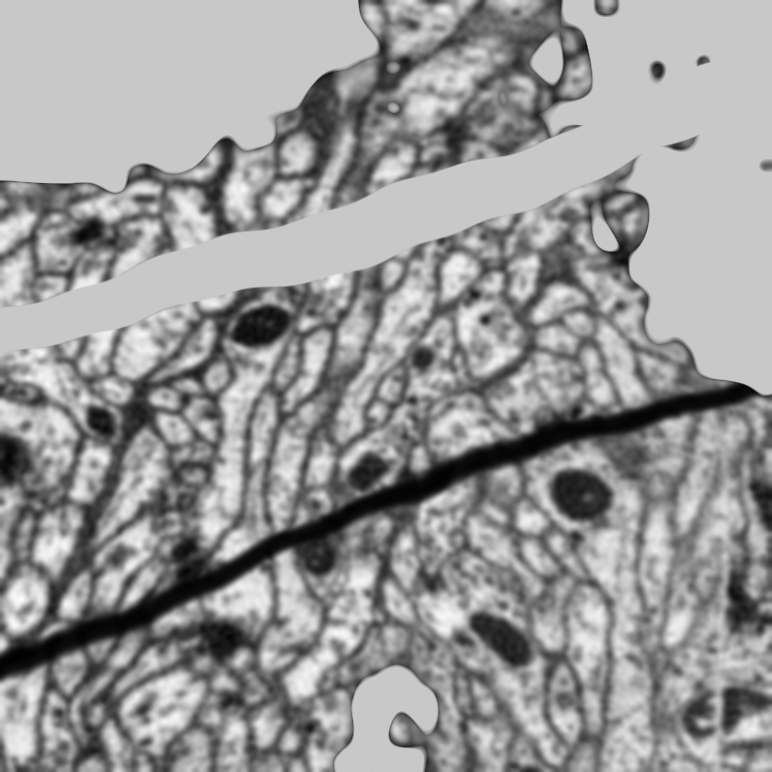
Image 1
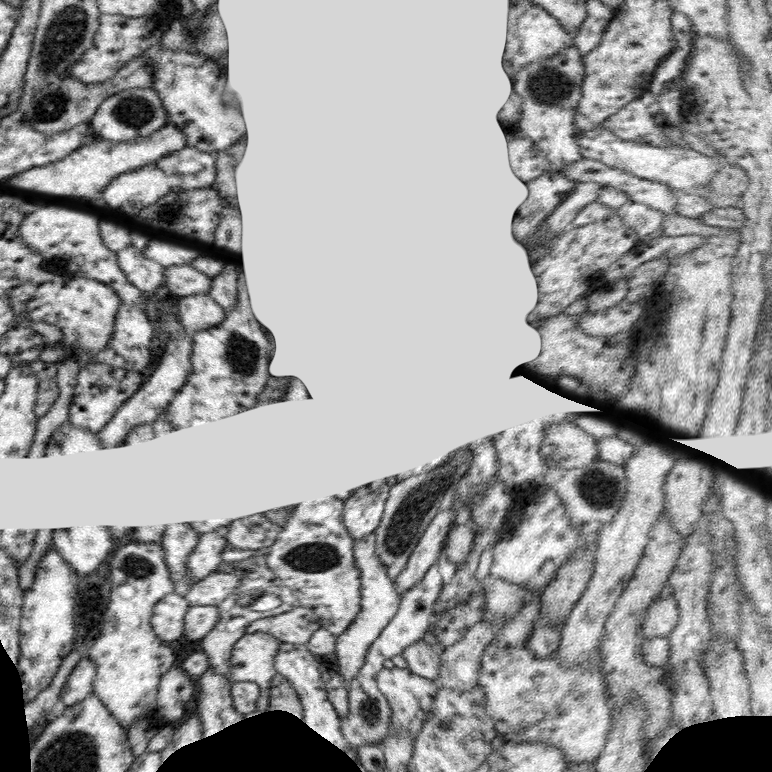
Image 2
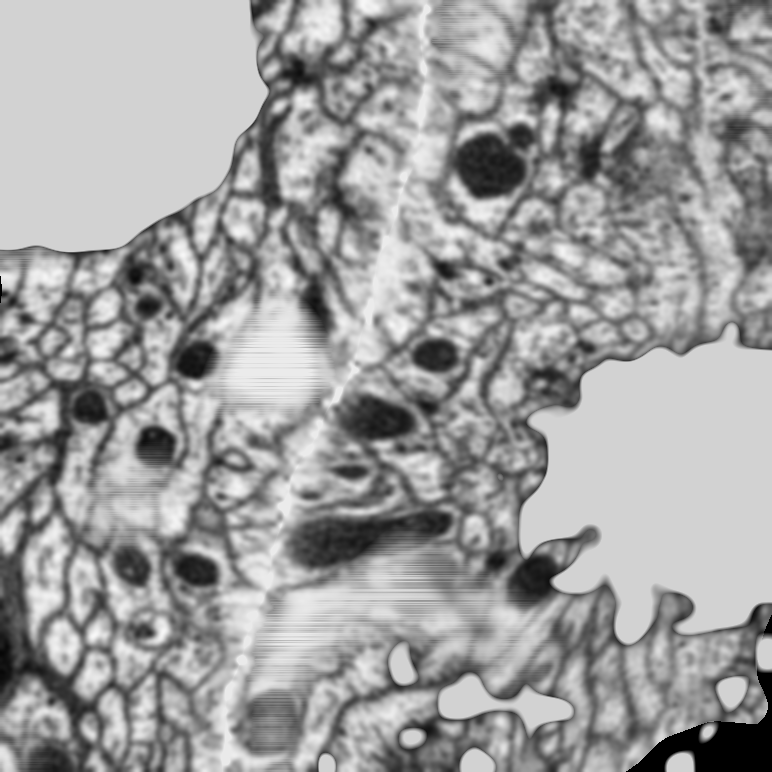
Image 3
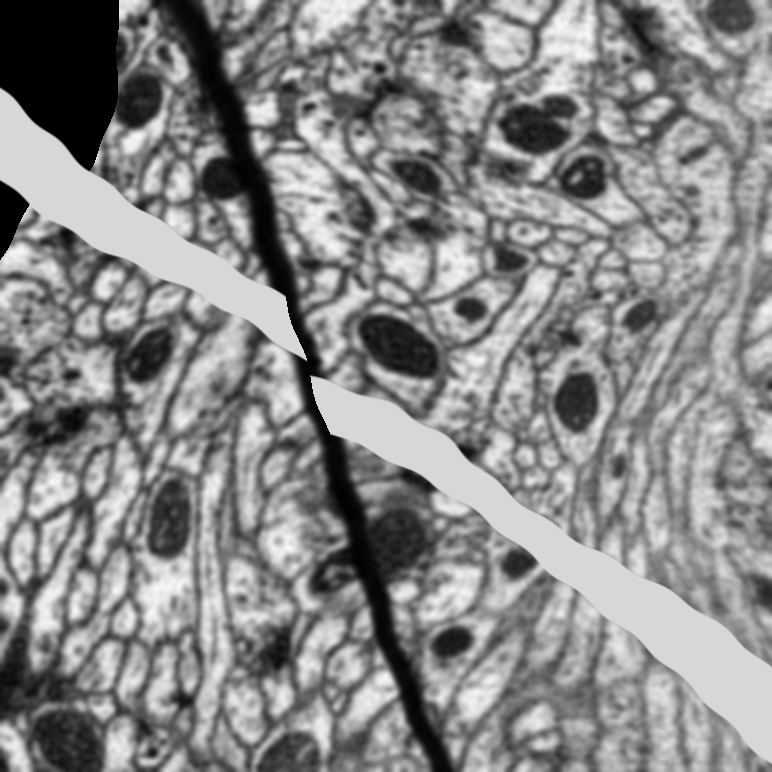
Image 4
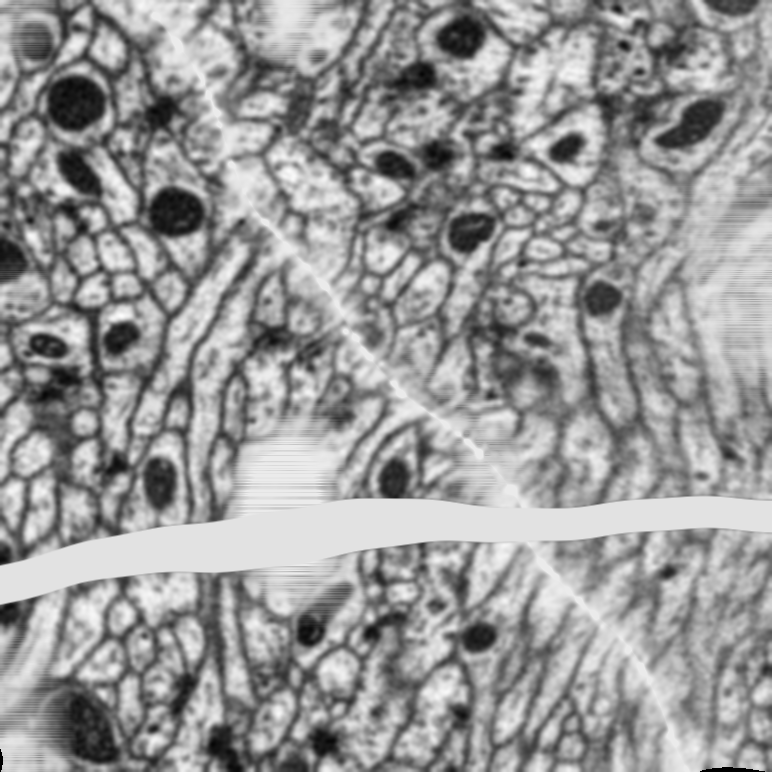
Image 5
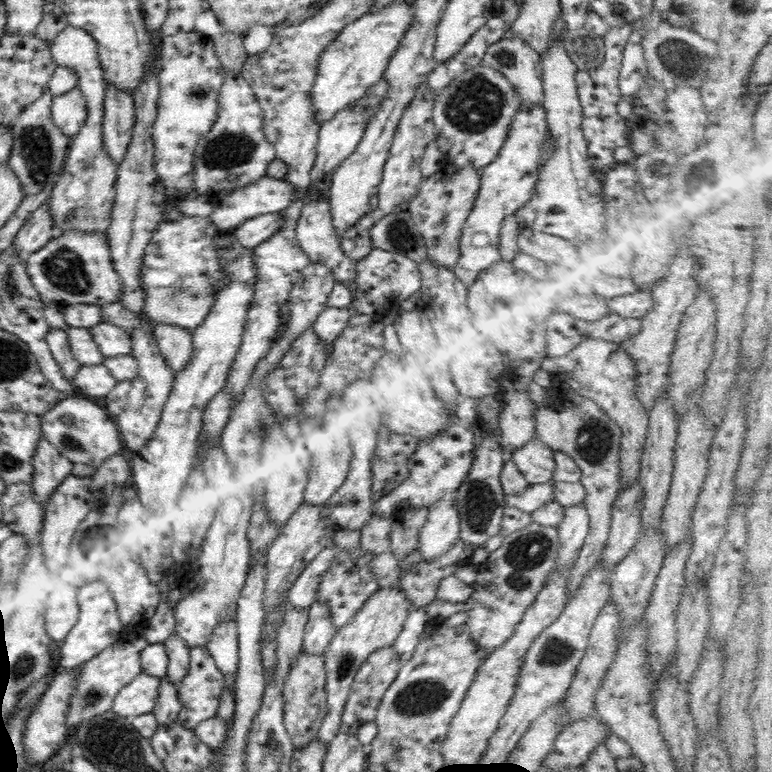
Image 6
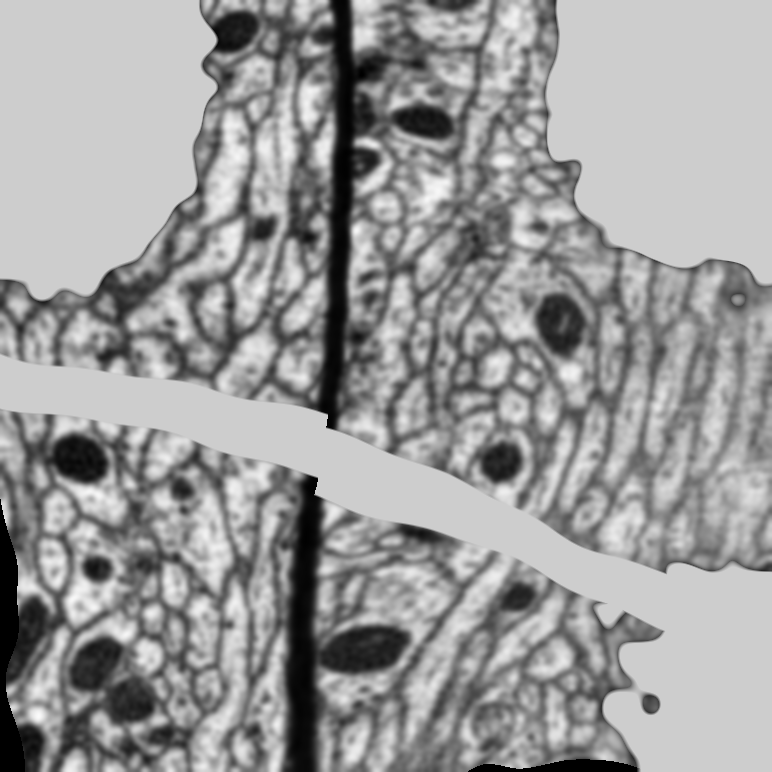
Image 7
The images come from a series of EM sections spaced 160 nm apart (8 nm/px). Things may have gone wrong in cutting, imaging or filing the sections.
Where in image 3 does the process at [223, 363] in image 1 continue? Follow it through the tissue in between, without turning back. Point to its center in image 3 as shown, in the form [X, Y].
[148, 437]

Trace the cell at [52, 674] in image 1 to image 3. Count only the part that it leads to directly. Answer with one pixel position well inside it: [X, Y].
[62, 648]

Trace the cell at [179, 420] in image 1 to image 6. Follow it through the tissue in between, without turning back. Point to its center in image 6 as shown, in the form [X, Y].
[174, 344]

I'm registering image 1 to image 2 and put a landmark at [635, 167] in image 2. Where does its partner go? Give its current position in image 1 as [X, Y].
[586, 281]

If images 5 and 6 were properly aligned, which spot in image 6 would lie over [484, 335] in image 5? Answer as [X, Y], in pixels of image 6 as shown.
[561, 410]

